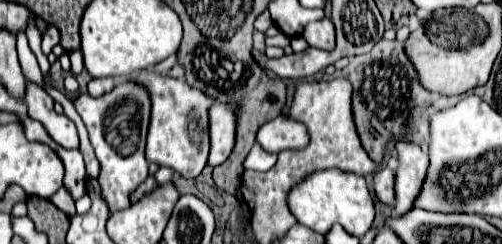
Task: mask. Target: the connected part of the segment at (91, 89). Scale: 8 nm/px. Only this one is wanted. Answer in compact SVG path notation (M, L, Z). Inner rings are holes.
M108 77L108 79L92 79L90 83L88 83L88 93L92 95L92 97L102 97L102 95L106 95L106 93L110 93L112 89L114 89L114 79L112 77Z

